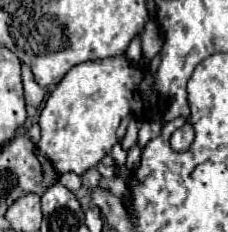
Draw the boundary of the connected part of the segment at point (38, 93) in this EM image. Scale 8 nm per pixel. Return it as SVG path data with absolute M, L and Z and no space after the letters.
M22 63L22 83L24 83L24 97L26 97L26 103L32 105L32 107L40 107L42 101L44 101L46 89L42 89L42 87L34 81L34 75L32 75L30 67L24 65L24 63Z

